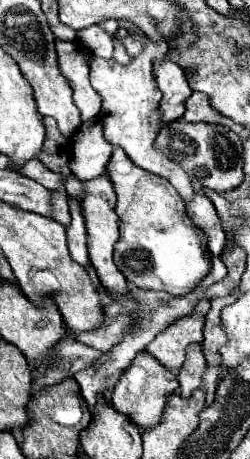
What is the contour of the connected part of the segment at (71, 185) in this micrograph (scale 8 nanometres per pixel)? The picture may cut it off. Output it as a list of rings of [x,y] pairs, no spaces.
[[[68,175],[68,177],[64,179],[64,187],[66,187],[66,193],[68,193],[68,195],[78,197],[78,199],[82,199],[82,197],[84,197],[82,181],[80,181],[80,179],[76,179],[74,175]]]

